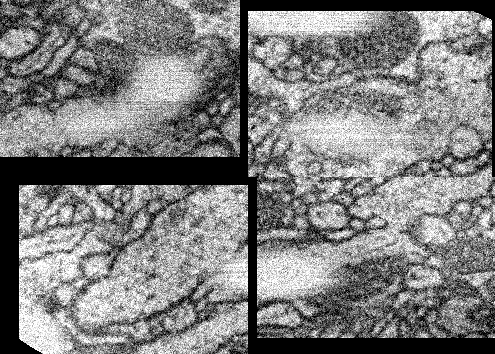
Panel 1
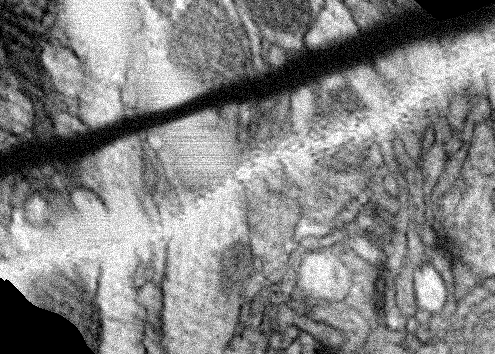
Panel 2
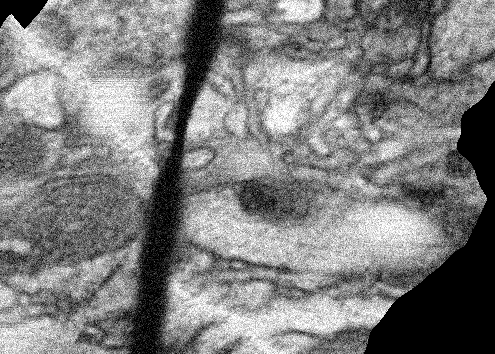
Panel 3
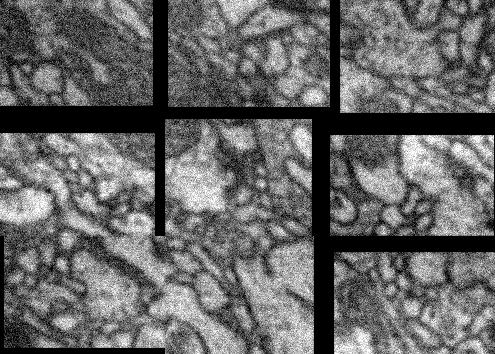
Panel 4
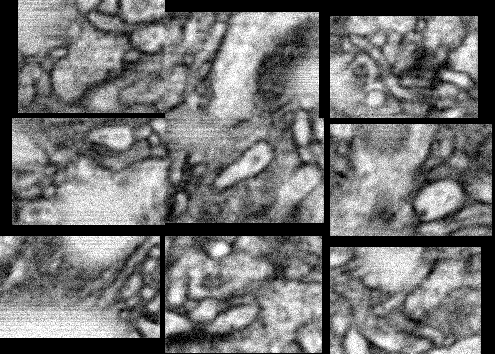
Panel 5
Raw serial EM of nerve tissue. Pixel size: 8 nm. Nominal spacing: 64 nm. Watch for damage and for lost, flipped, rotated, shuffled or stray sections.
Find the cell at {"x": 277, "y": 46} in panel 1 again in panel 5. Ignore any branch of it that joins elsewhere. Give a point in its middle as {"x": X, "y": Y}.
{"x": 177, "y": 295}

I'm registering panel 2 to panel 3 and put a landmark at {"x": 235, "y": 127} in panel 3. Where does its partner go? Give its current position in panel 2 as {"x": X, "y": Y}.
{"x": 306, "y": 221}

